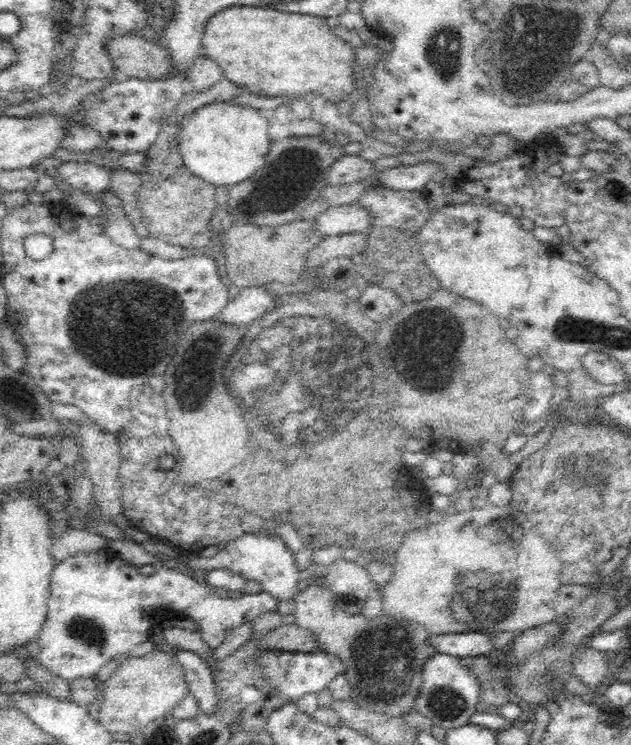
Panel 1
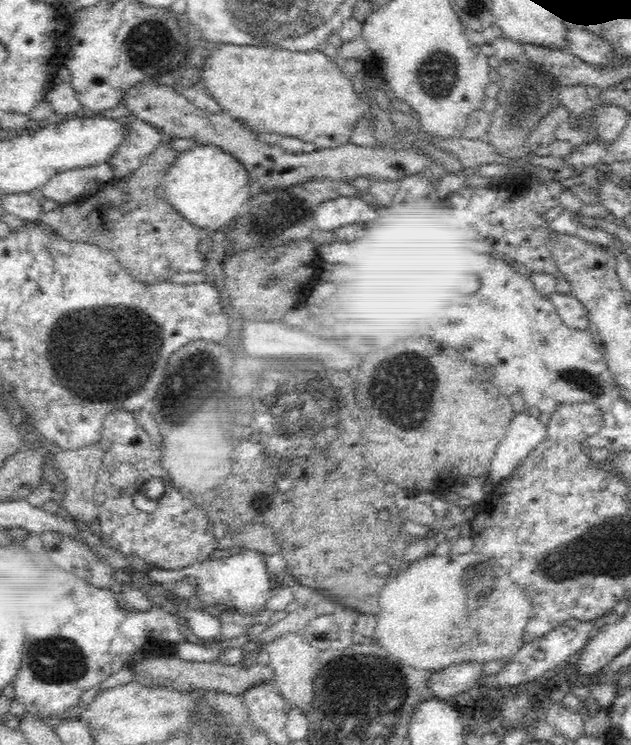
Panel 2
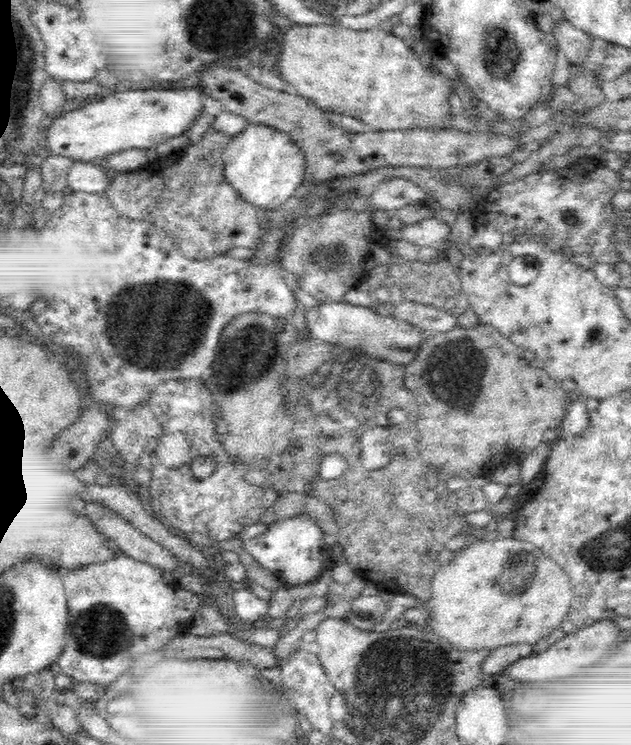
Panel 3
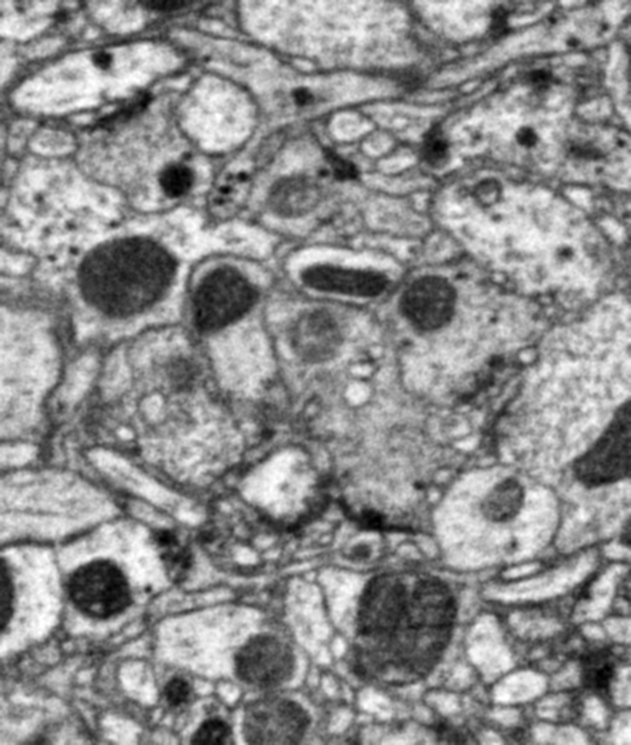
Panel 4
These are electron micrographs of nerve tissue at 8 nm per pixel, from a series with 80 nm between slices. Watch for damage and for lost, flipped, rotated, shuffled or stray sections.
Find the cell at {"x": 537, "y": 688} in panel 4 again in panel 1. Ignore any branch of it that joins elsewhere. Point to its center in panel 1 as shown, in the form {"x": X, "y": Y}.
{"x": 474, "y": 744}

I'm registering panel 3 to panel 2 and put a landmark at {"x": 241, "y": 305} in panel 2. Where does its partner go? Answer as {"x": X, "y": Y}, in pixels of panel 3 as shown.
{"x": 296, "y": 284}

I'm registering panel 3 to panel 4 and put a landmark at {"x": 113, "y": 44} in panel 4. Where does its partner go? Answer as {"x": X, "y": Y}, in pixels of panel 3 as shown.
{"x": 164, "y": 88}

